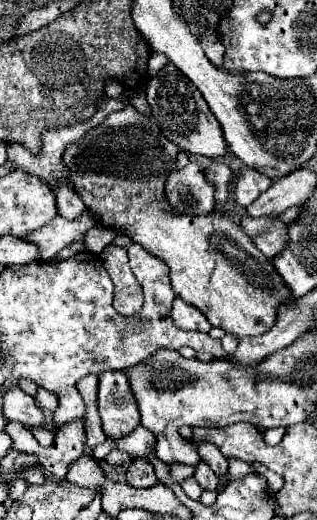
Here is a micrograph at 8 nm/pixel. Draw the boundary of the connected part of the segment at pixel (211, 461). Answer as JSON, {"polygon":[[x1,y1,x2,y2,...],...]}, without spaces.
{"polygon":[[200,443,198,445,198,453,200,453,200,457,202,459,206,459,206,463,210,465,210,469,218,475,218,479,220,479,220,483,222,483,222,477,226,475,226,469,228,469,228,463,226,463,226,459,222,457,222,453,214,447,214,445,210,445,210,443]]}

